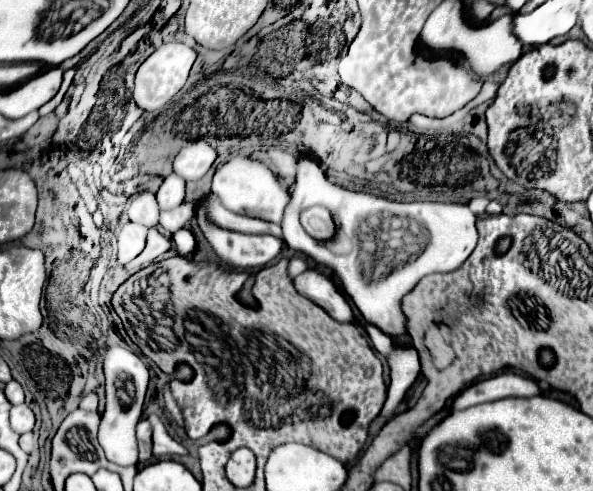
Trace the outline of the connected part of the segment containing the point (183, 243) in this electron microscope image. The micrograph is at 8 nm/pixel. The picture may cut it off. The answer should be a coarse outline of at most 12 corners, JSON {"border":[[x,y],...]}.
{"border":[[188,229],[172,235],[180,257],[196,249],[194,235]]}

